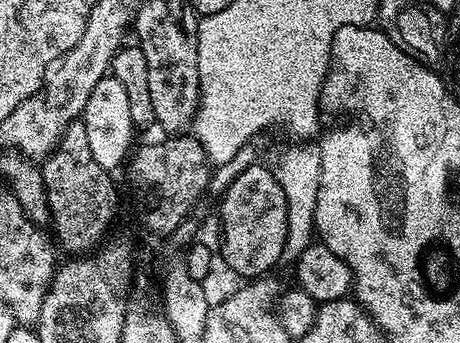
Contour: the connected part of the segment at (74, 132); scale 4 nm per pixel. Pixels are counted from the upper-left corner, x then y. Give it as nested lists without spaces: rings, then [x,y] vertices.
[[[77,122],[68,127],[64,132],[64,137],[60,139],[60,143],[56,145],[56,149],[50,153],[49,156],[43,161],[42,171],[45,178],[45,188],[46,188],[46,198],[49,199],[49,214],[51,216],[50,228],[56,231],[54,233],[55,239],[58,241],[60,239],[60,244],[62,247],[68,251],[68,254],[88,254],[93,250],[101,247],[105,243],[108,231],[112,228],[112,223],[116,220],[116,184],[112,181],[113,173],[109,169],[98,166],[98,162],[94,162],[94,153],[90,150],[90,141],[86,139],[86,126],[82,122]]]

